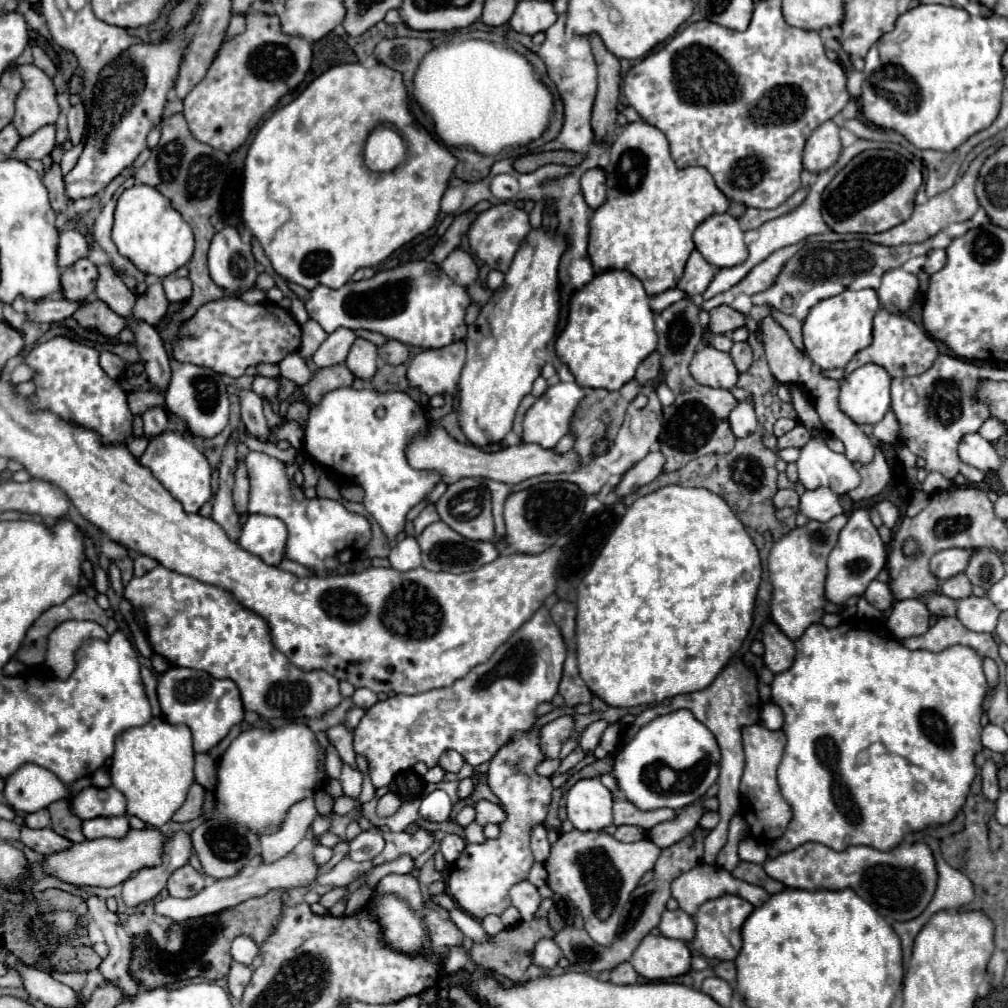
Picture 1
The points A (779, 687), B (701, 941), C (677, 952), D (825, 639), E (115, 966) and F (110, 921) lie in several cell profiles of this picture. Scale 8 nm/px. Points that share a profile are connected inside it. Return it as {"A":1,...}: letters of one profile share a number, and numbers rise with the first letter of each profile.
{"A":1,"B":2,"C":3,"D":1,"E":4,"F":4}

